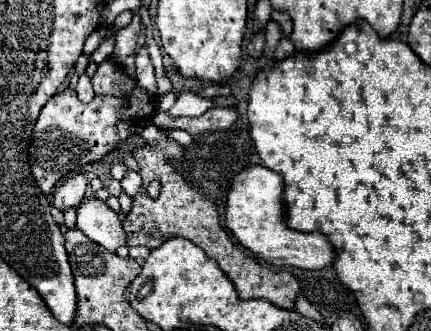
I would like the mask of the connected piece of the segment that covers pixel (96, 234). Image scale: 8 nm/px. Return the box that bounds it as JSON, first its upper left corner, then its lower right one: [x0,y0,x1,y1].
[77,198,125,252]

